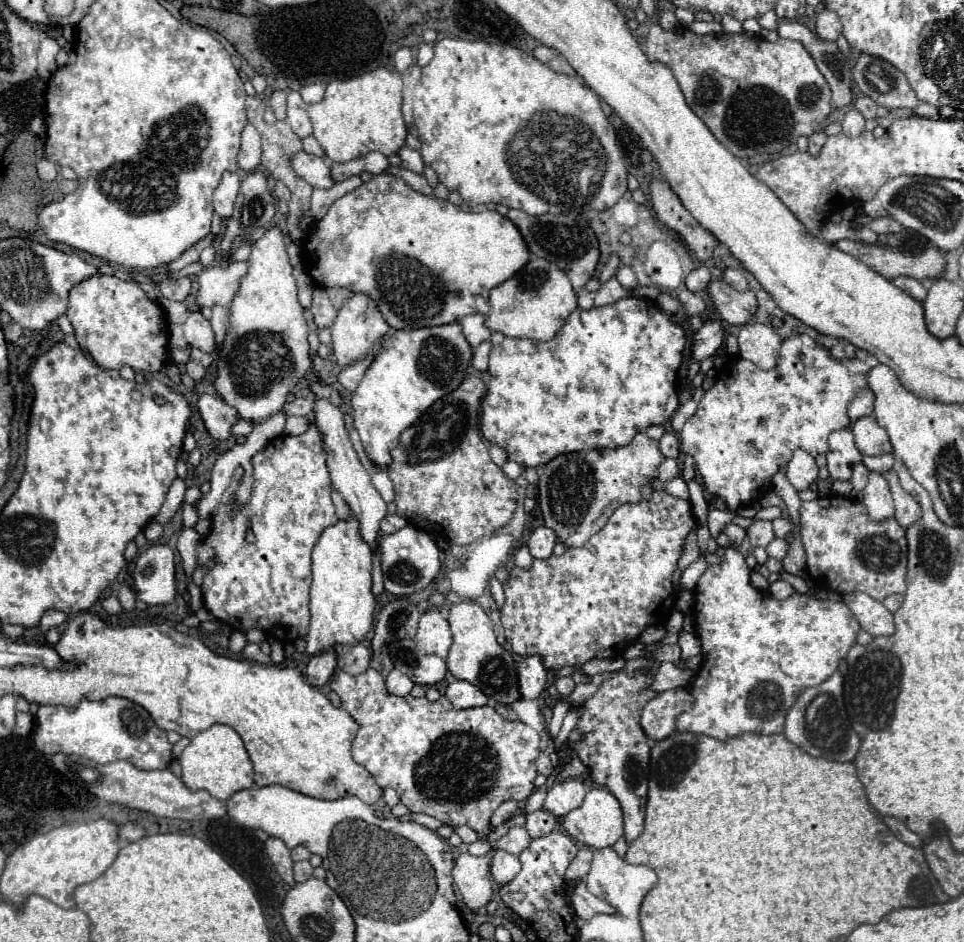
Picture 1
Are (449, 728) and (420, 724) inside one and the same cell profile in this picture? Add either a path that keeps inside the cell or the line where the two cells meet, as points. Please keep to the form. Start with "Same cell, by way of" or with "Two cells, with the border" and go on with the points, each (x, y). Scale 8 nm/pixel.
Same cell, by way of (437, 724)

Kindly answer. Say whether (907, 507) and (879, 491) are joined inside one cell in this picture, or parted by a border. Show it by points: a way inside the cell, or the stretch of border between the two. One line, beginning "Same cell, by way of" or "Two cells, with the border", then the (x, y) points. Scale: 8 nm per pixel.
Two cells, with the border (884, 474), (884, 477), (888, 480), (888, 485), (890, 485), (891, 494), (894, 500), (894, 517)

